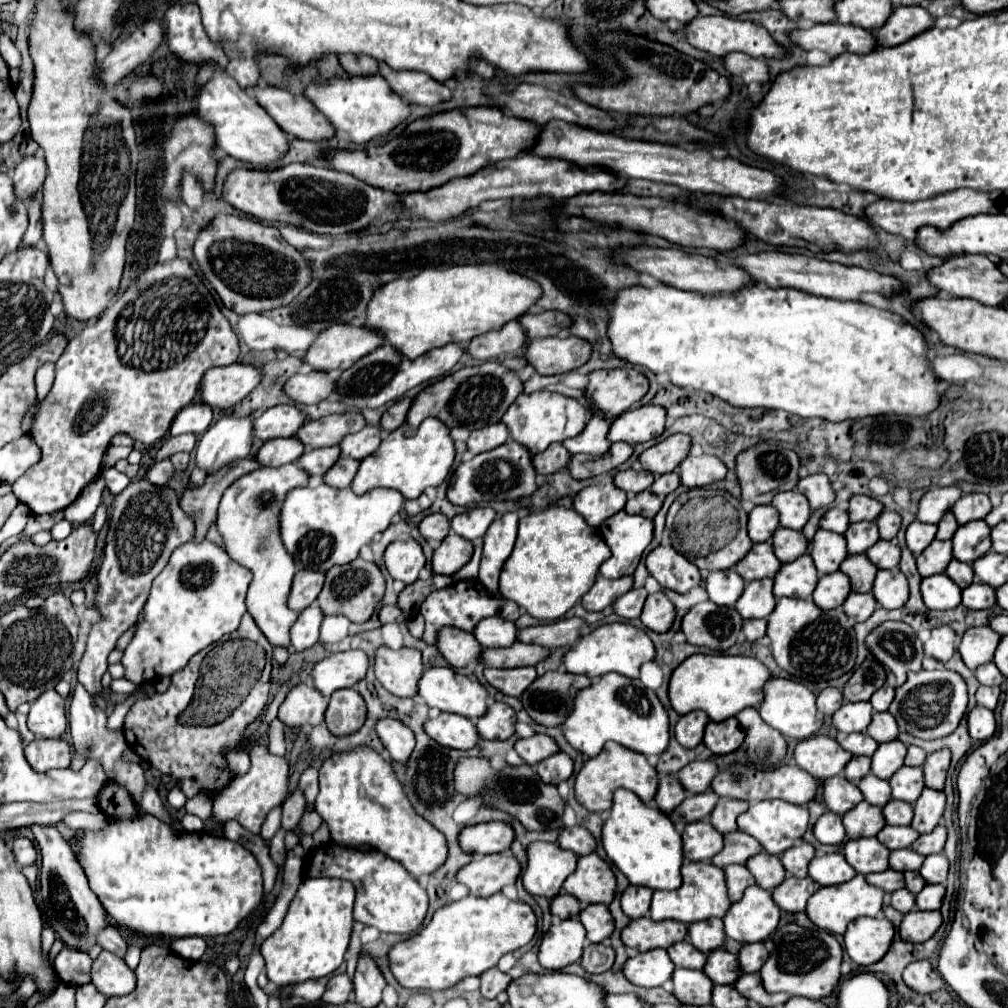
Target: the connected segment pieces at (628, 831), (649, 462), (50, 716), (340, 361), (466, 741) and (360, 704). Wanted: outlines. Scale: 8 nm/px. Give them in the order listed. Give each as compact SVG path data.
M624 788L616 790L612 816L602 828L602 844L612 864L630 880L630 884L648 886L652 890L680 888L682 838L662 810L646 806L634 792Z
M672 434L666 440L658 442L656 446L648 448L640 456L640 464L642 464L644 470L650 470L652 474L672 472L688 456L690 446L692 446L690 436L686 436L686 434Z
M46 690L38 700L32 702L28 728L38 738L60 738L66 726L66 702L56 690Z
M334 324L310 346L304 362L314 366L314 370L342 372L380 346L382 336L378 332L368 332L368 328L352 324Z
M440 714L424 724L424 730L430 738L434 738L442 746L450 746L456 750L470 750L478 744L480 736L476 724L470 718L458 714Z
M336 690L326 710L326 726L336 736L346 736L362 728L366 720L366 702L356 690Z

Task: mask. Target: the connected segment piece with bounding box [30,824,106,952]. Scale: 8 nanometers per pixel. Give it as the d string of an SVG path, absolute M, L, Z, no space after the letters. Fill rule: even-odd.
M30 826L42 854L42 870L40 870L40 894L46 910L46 920L52 930L60 936L60 940L82 952L88 952L96 944L96 932L106 924L106 910L100 900L90 892L86 874L78 864L78 856L68 844L68 840L54 826Z

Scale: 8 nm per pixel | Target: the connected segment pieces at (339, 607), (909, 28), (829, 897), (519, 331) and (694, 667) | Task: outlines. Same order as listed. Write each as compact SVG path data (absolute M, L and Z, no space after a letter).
M356 558L350 564L334 566L326 572L326 584L318 596L318 604L324 610L324 614L342 614L354 624L362 624L370 620L374 610L380 606L386 590L386 580L376 566L376 562L366 562L362 558Z
M902 6L892 12L888 22L874 30L880 44L886 46L898 46L914 36L918 32L926 32L926 28L934 26L934 16L926 12L922 6Z
M858 874L852 880L848 880L846 884L822 886L814 896L810 896L806 914L818 928L828 930L830 934L844 934L846 926L852 920L856 920L860 916L878 916L882 912L882 900L884 900L884 892L880 888L868 884L866 878L862 874Z
M514 320L508 322L502 330L492 330L484 336L476 336L466 346L466 352L478 360L492 360L502 354L520 354L526 346L526 340L528 336L524 328Z
M692 654L674 670L668 694L672 708L678 714L704 710L708 712L710 720L722 722L730 716L736 716L744 708L758 708L762 702L762 688L770 678L770 670L756 658L728 654Z

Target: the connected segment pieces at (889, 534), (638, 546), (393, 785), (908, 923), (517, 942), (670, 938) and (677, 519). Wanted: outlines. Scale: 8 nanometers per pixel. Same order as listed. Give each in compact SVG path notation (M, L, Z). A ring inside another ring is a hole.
M884 510L880 514L880 518L876 520L876 524L880 528L880 538L882 540L892 540L898 534L898 530L900 530L900 522L902 522L902 518L900 518L898 512Z
M620 510L608 518L600 530L612 550L612 558L600 566L600 574L604 578L622 578L634 574L644 550L654 538L652 520Z
M370 746L334 752L322 762L320 794L314 804L336 842L346 846L372 844L382 854L398 860L414 878L434 874L446 862L446 836L414 812L392 764Z
M912 910L902 920L900 936L902 940L910 940L910 942L926 942L934 936L934 932L940 926L942 926L942 914L938 910L934 912Z
M504 894L490 898L466 896L446 904L416 936L398 942L390 950L390 968L396 980L410 990L446 990L466 976L480 976L498 960L528 944L536 934L536 914L530 904L510 900Z
M650 916L632 920L624 932L622 942L628 948L634 948L638 952L648 952L654 948L670 948L670 944L676 944L688 936L688 926L674 920L662 920L654 922Z
M694 488L680 494L668 510L666 528L670 530L672 546L698 568L706 570L728 570L752 548L752 540L746 534L746 514L724 490Z

